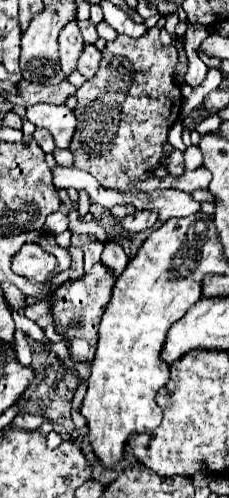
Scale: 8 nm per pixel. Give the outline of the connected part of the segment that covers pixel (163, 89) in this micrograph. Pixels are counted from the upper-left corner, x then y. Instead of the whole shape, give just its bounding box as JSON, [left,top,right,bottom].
[71,28,181,190]

